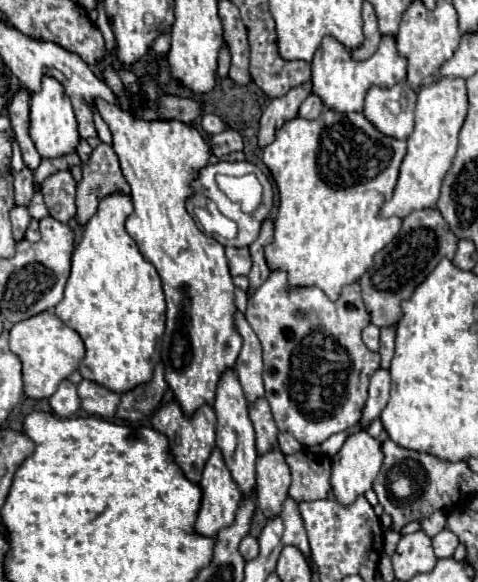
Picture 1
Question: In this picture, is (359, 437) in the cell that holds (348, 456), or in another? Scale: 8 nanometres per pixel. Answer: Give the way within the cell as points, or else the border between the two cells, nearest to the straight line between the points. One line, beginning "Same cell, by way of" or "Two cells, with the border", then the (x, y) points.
Same cell, by way of (355, 447)

